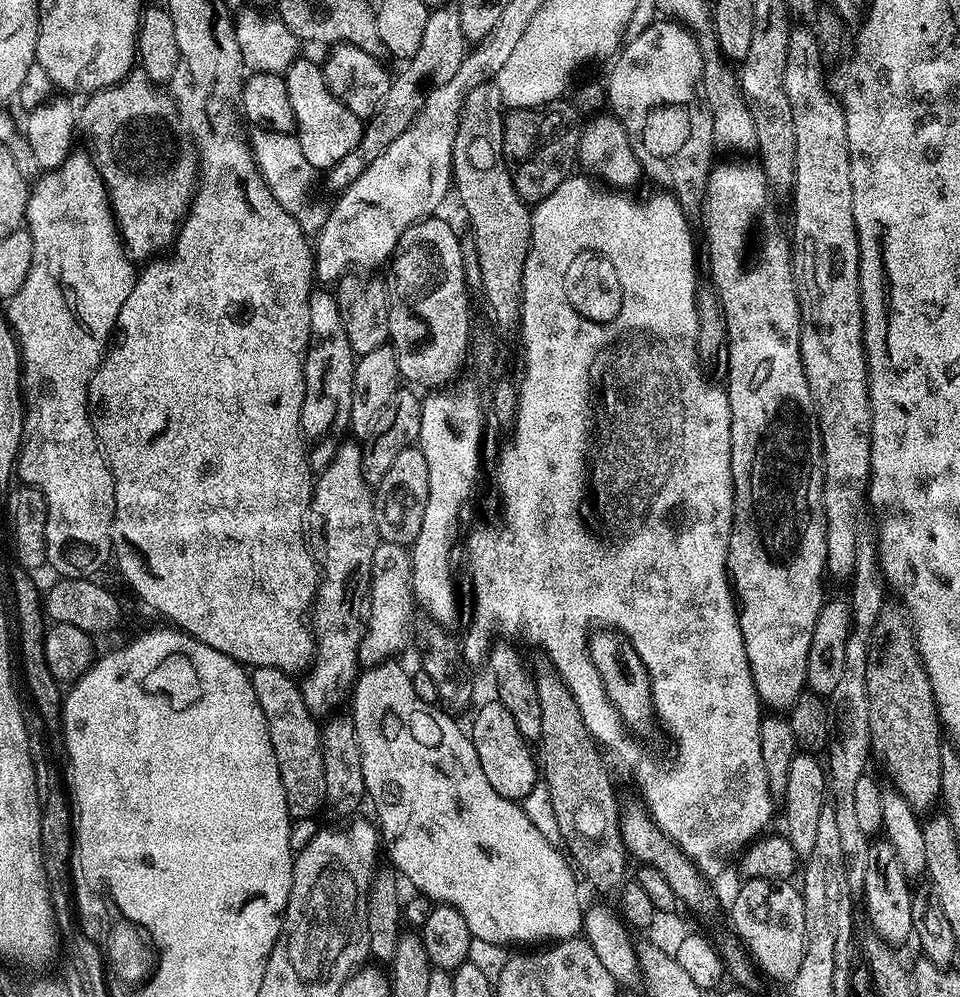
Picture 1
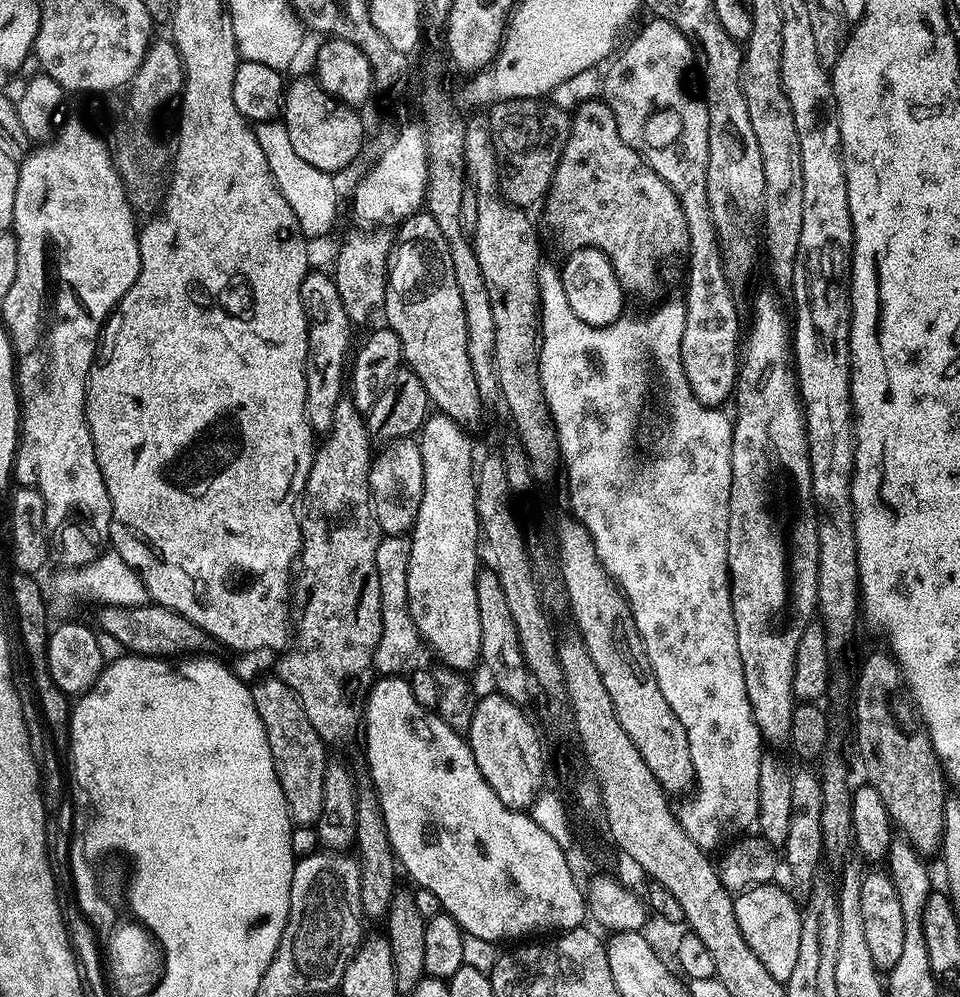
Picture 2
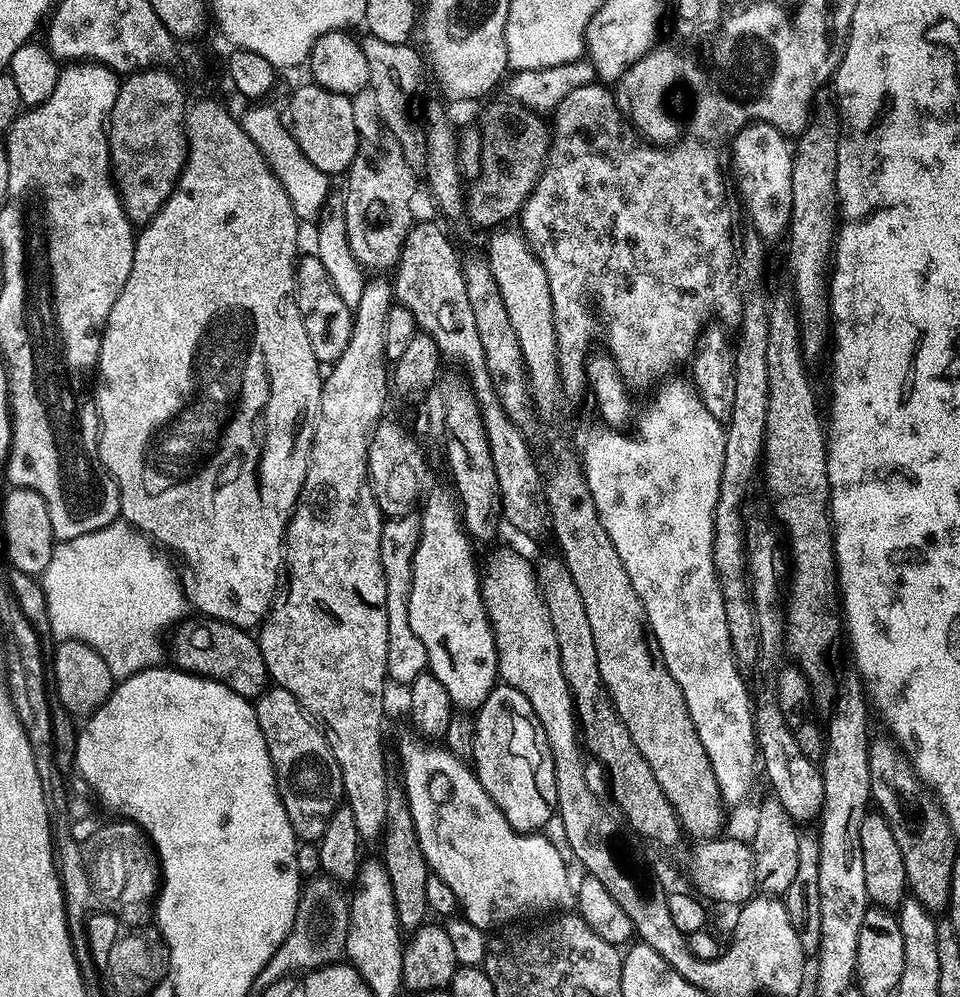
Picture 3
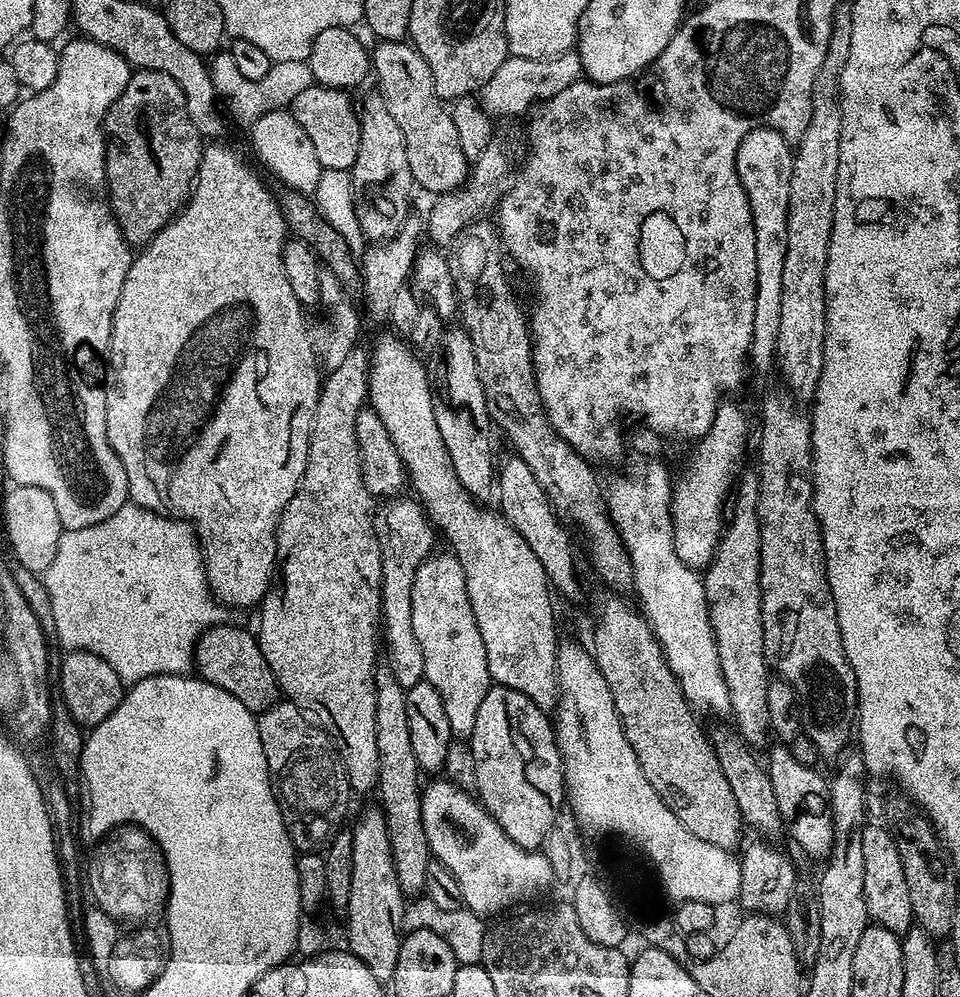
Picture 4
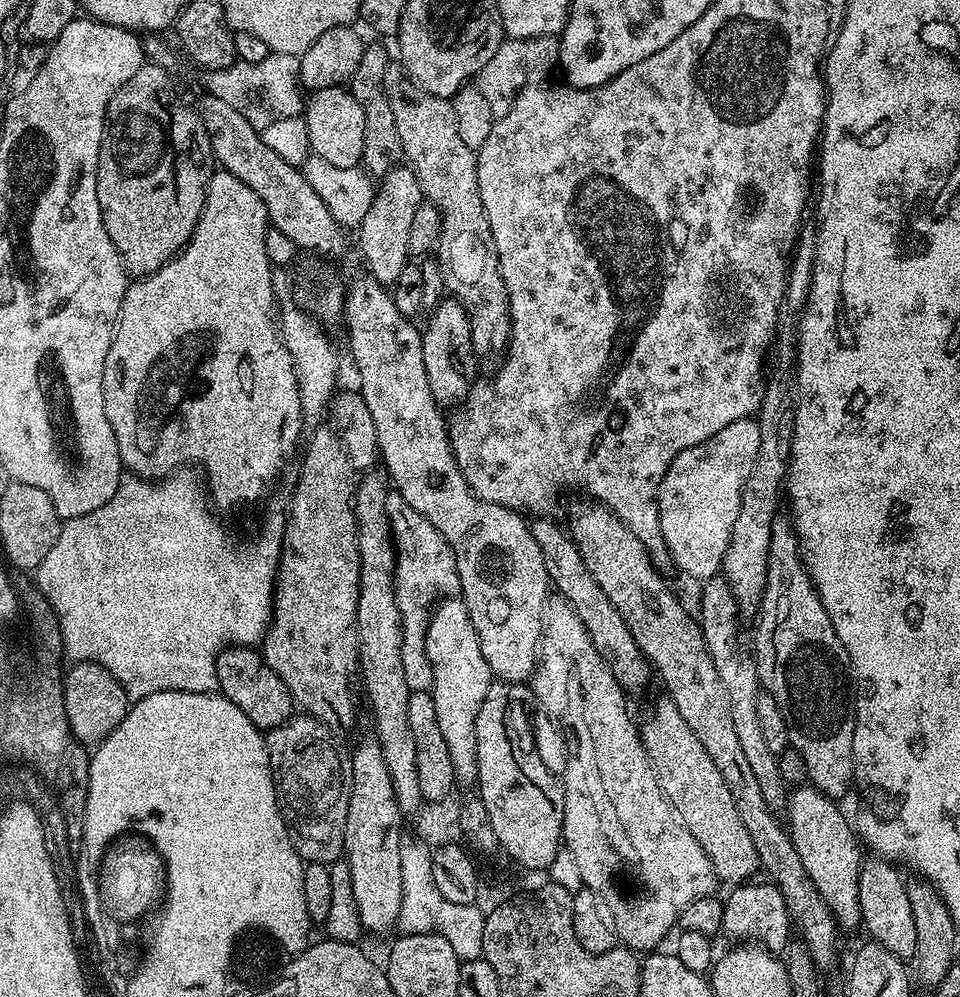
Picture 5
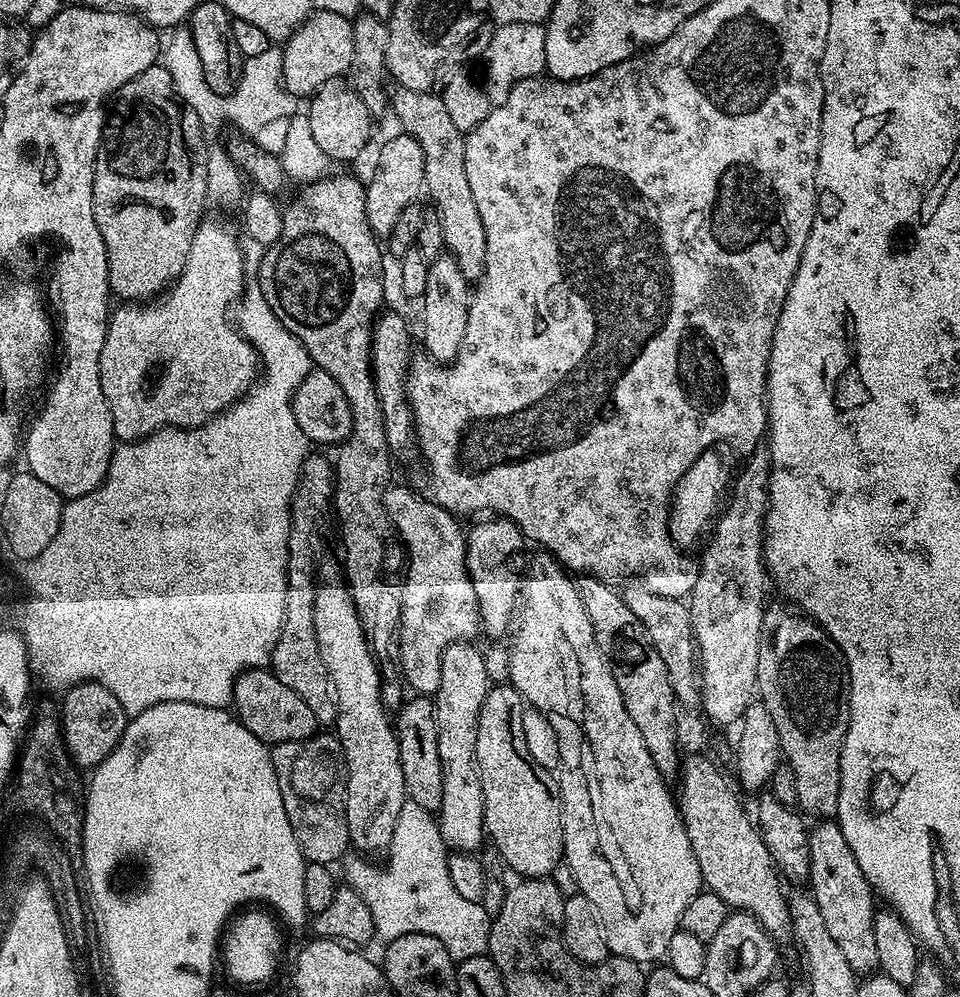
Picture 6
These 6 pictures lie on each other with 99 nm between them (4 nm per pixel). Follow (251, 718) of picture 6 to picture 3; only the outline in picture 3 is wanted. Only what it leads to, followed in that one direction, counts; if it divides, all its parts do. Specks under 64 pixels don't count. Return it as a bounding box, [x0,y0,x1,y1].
[171,618,270,698]

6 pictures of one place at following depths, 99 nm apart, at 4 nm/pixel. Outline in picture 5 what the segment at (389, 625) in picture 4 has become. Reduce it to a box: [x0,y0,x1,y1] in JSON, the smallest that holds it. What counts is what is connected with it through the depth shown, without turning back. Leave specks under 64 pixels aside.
[386,490,460,693]

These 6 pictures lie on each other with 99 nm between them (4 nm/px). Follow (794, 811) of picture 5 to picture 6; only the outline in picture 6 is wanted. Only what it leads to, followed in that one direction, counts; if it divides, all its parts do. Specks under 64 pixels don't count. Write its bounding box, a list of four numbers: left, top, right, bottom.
[807,818,878,974]

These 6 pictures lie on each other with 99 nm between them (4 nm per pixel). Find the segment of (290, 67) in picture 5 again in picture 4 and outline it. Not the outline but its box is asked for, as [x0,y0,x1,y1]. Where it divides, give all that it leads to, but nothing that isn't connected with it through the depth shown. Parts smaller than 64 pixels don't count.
[210,50,314,122]

